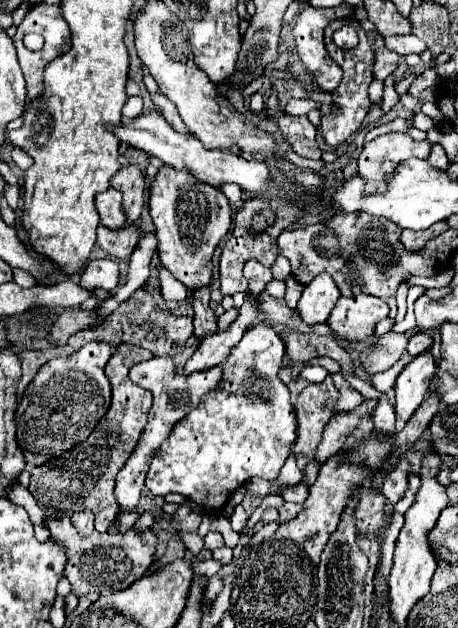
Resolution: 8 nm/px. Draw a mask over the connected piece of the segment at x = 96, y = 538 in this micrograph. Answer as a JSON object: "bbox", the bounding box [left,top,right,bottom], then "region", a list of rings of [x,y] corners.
{"bbox":[44,517,158,595],"region":[[[44,517],[44,525],[50,535],[64,541],[68,549],[68,565],[66,565],[64,575],[72,585],[72,593],[98,591],[98,595],[106,595],[106,593],[122,591],[150,569],[154,553],[156,553],[158,537],[154,535],[152,529],[144,529],[144,531],[130,529],[118,535],[94,531],[92,535],[82,537],[70,523],[70,517],[60,517],[60,519]]]}

